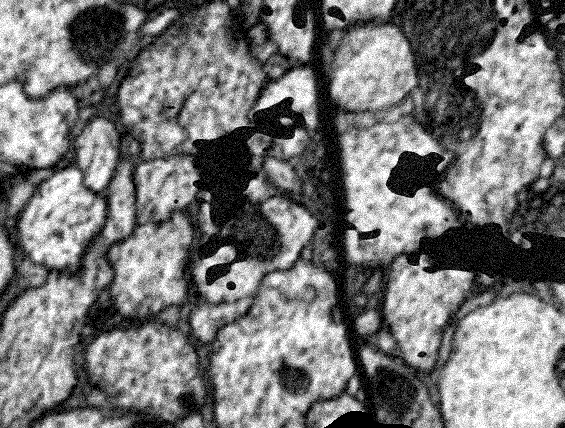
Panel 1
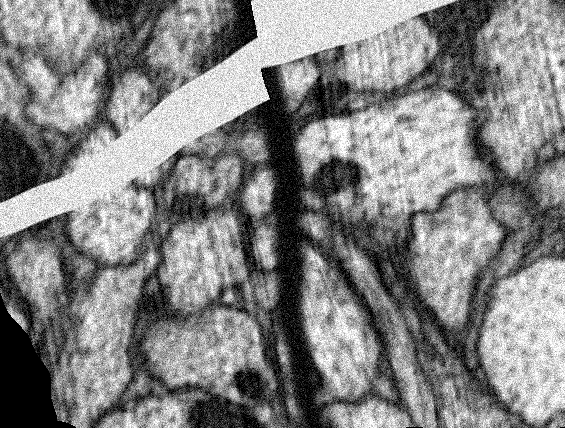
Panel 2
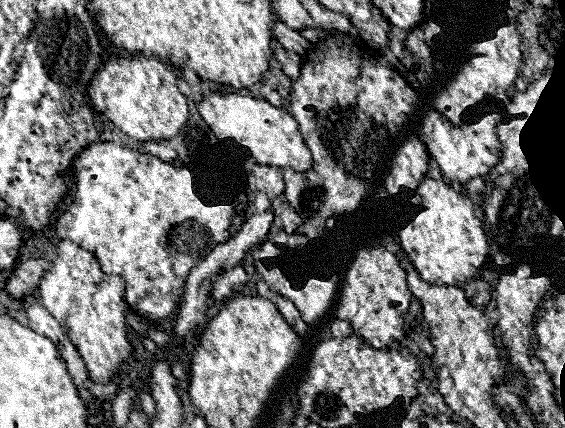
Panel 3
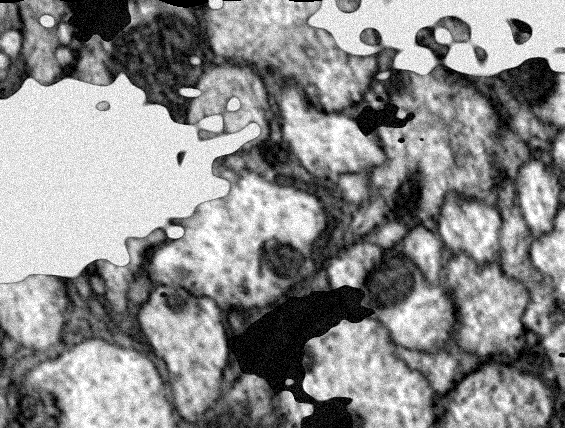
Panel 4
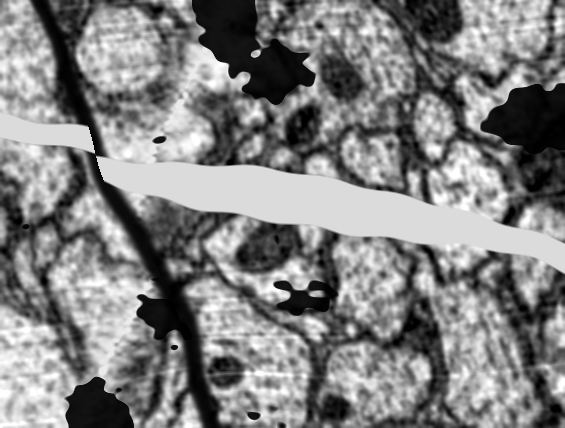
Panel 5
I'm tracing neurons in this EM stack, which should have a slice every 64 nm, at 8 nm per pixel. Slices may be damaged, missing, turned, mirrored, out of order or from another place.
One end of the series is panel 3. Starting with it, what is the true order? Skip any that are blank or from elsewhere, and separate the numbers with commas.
3, 2, 5, 1, 4

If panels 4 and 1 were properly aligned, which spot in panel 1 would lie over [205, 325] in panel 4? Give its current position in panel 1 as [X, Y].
[405, 281]

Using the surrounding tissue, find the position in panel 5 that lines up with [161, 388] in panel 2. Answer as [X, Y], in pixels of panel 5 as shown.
[416, 420]

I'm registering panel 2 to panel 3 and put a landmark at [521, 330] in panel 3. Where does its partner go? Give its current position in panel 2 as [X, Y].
[43, 326]

